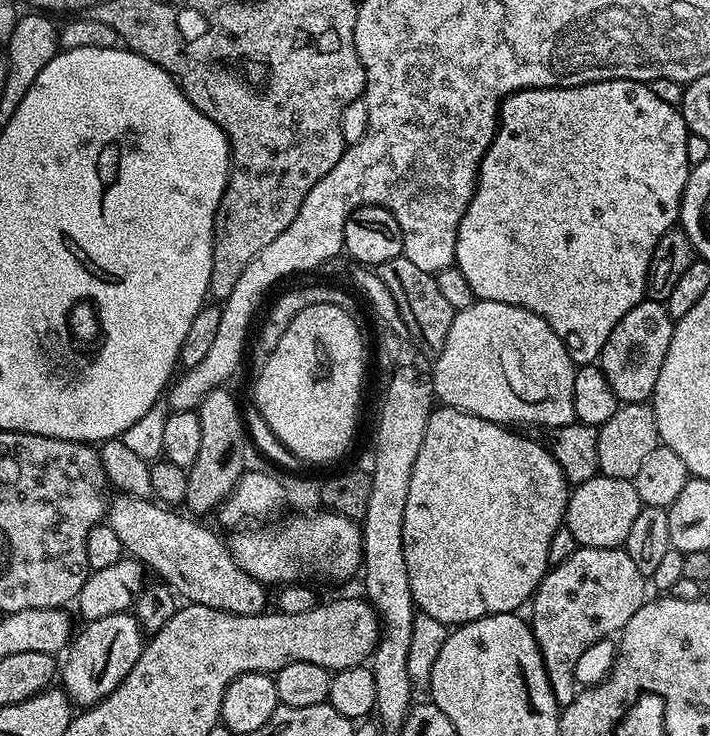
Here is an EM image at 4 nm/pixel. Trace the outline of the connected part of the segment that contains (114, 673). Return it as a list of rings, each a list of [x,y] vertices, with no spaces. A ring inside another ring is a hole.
[[[131,611],[110,614],[106,618],[98,618],[97,620],[89,620],[83,627],[84,629],[81,632],[79,629],[75,633],[74,639],[69,643],[66,655],[63,657],[65,660],[62,660],[62,680],[64,676],[62,687],[73,705],[91,706],[99,704],[102,698],[110,695],[124,681],[126,674],[130,674],[130,670],[134,670],[134,662],[138,662],[138,658],[142,654],[146,636]]]

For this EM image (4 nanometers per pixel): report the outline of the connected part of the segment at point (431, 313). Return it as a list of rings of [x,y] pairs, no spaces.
[[[403,254],[379,265],[378,273],[382,282],[390,290],[390,294],[393,295],[394,302],[397,303],[401,317],[408,327],[410,340],[413,340],[428,355],[428,358],[434,358],[446,342],[446,334],[450,332],[450,322],[454,315],[450,302],[446,302],[445,296],[438,290],[435,275],[421,270],[419,266],[414,266],[414,262],[410,262],[410,258],[406,258]]]

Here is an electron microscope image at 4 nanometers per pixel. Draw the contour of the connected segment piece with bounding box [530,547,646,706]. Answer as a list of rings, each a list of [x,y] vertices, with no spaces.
[[[577,547],[563,562],[549,567],[532,595],[530,623],[557,704],[574,702],[578,691],[575,678],[578,658],[598,641],[624,631],[626,622],[644,605],[644,584],[646,588],[646,577],[623,547]]]

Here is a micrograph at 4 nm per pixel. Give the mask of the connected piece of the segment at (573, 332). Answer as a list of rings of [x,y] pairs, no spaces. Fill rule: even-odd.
[[[603,80],[593,84],[579,84],[573,88],[527,88],[507,96],[505,100],[500,102],[500,122],[496,125],[496,133],[486,150],[486,154],[480,160],[480,169],[476,175],[476,189],[470,198],[470,206],[466,206],[466,214],[462,214],[462,222],[458,226],[458,234],[456,235],[456,263],[454,267],[462,274],[462,278],[466,278],[473,297],[476,300],[506,302],[519,308],[530,309],[550,325],[554,334],[558,334],[558,338],[562,338],[562,342],[568,347],[570,358],[576,365],[597,363],[600,358],[600,351],[606,346],[606,338],[610,338],[614,326],[618,326],[618,322],[622,318],[626,318],[626,314],[630,310],[634,310],[634,306],[645,299],[648,286],[648,267],[650,266],[650,258],[654,254],[654,246],[658,246],[658,238],[662,238],[662,234],[666,234],[672,228],[677,227],[680,218],[680,199],[684,197],[684,187],[690,171],[690,165],[686,158],[686,142],[689,135],[688,123],[685,122],[684,114],[679,107],[660,101],[654,94],[654,90],[647,83],[639,80]]]

